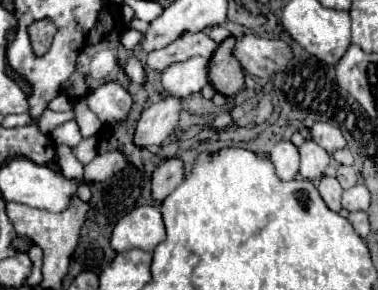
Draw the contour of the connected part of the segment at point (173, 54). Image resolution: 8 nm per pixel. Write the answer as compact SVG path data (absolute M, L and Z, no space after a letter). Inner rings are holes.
M185 32L175 42L161 50L153 50L147 58L147 66L153 70L163 70L175 60L187 60L191 56L213 56L217 44L207 36L207 32Z

